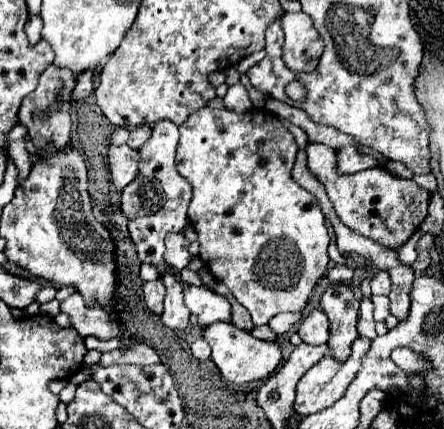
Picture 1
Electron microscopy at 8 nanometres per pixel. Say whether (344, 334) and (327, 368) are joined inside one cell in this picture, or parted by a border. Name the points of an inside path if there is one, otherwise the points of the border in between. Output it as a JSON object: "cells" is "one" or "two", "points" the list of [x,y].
{"cells":"two","points":[[328,356],[344,363],[351,356],[355,339],[360,337]]}

